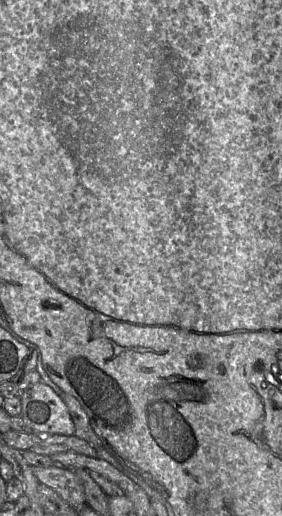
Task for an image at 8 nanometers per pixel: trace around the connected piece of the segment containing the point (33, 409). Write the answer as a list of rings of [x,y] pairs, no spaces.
[[[42,381],[19,393],[20,417],[34,433],[41,436],[74,435],[74,423],[62,399]]]

